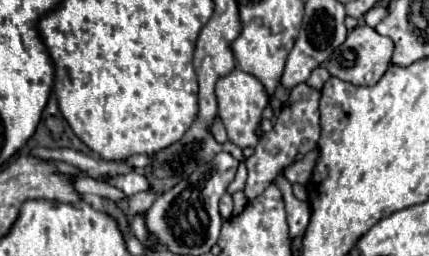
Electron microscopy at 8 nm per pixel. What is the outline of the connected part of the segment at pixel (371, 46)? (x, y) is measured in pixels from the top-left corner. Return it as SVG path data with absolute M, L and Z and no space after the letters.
M363 24L347 34L347 40L343 42L343 46L339 46L339 50L335 50L335 54L331 54L331 58L325 62L325 68L329 70L331 76L351 82L355 86L365 86L365 78L367 78L367 86L373 86L389 68L391 56L393 56L391 38L381 36L375 28Z

